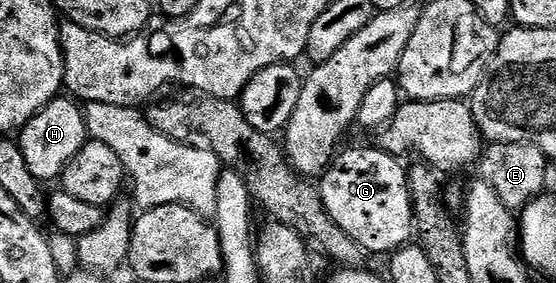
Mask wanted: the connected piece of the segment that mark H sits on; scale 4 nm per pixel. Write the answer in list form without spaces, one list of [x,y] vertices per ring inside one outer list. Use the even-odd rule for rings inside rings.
[[[56,97],[33,116],[22,131],[18,132],[17,142],[21,153],[25,153],[25,162],[29,165],[33,177],[41,181],[58,180],[65,165],[77,157],[77,153],[88,142],[87,116],[84,108],[74,98]]]

